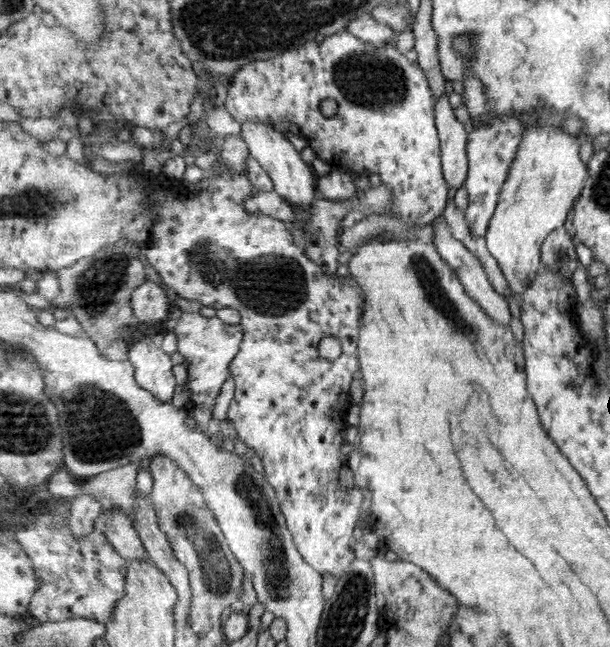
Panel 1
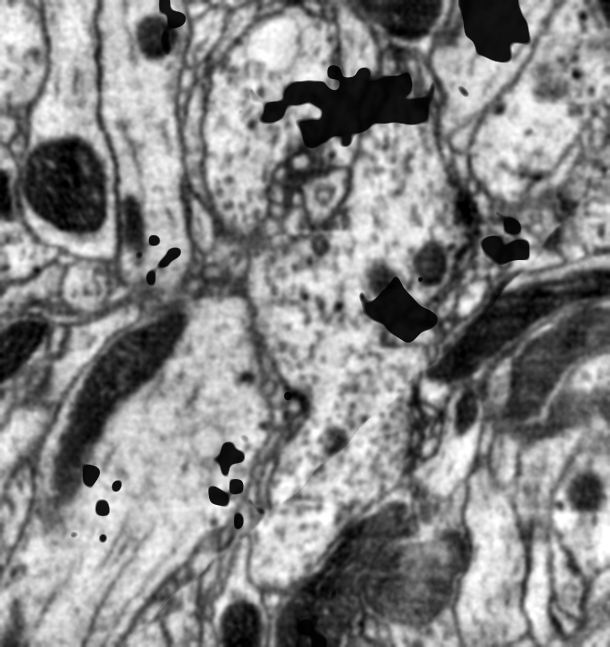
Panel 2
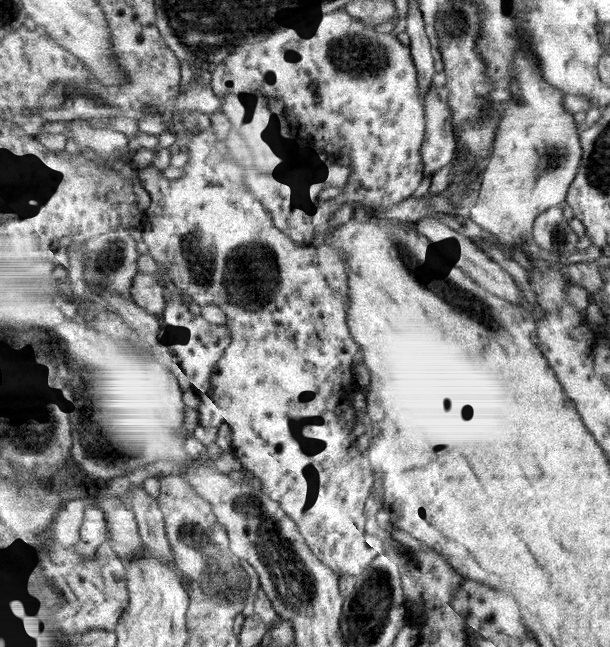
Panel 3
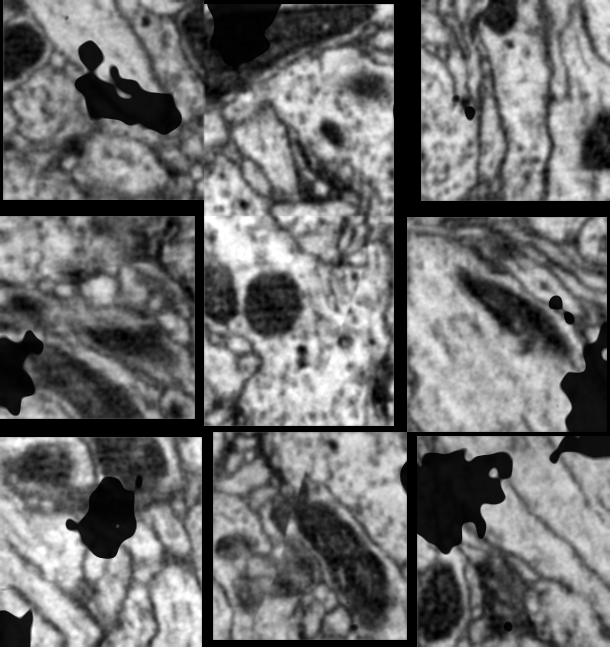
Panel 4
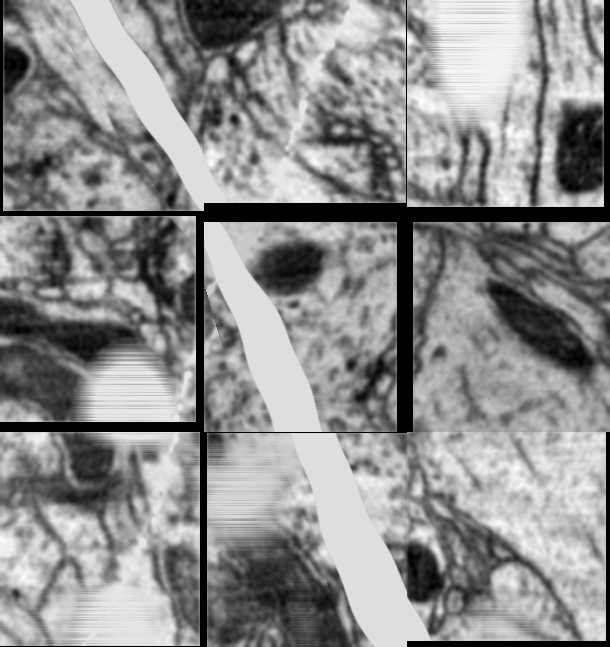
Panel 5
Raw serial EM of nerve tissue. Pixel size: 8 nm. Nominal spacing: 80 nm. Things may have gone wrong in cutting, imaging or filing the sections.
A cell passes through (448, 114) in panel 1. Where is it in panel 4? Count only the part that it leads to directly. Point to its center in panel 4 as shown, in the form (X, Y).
(494, 143)

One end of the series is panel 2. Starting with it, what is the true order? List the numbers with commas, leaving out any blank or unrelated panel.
2, 5, 4, 3, 1

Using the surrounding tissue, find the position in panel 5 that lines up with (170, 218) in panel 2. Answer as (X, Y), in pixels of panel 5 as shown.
(491, 181)

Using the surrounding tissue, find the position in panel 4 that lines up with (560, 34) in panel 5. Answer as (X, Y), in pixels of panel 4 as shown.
(562, 33)

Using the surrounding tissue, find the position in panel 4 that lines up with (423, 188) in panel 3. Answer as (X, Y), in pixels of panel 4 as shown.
(489, 179)

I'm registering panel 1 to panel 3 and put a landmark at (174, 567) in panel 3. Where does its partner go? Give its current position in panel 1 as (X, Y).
(164, 559)

